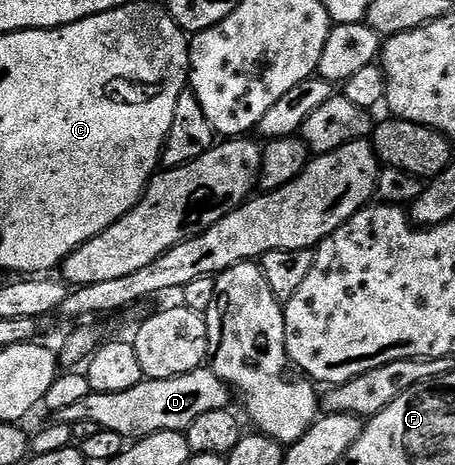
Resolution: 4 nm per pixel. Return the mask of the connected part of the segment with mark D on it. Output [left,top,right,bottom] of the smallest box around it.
[57,367,232,439]

